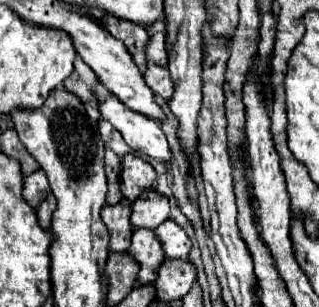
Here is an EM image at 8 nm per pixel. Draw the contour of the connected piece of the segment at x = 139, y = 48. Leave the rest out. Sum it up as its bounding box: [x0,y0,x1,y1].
[129,23,149,65]

